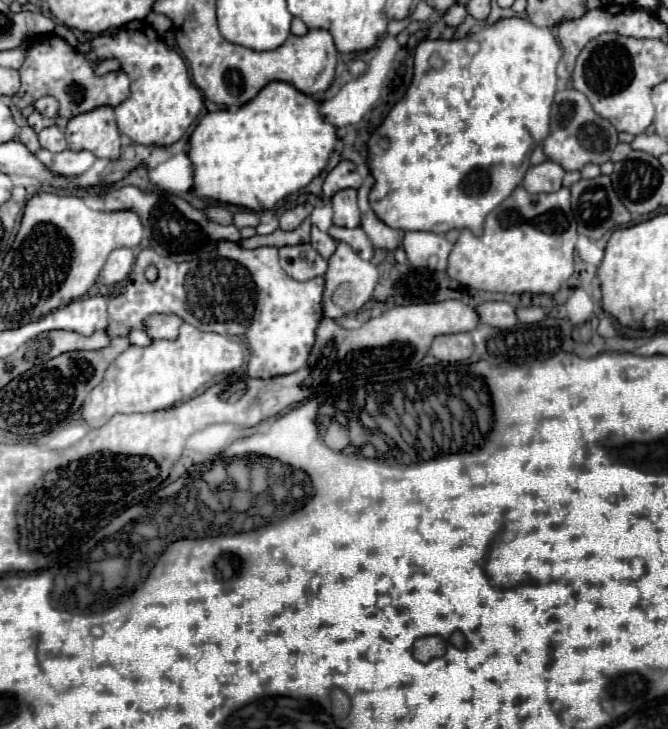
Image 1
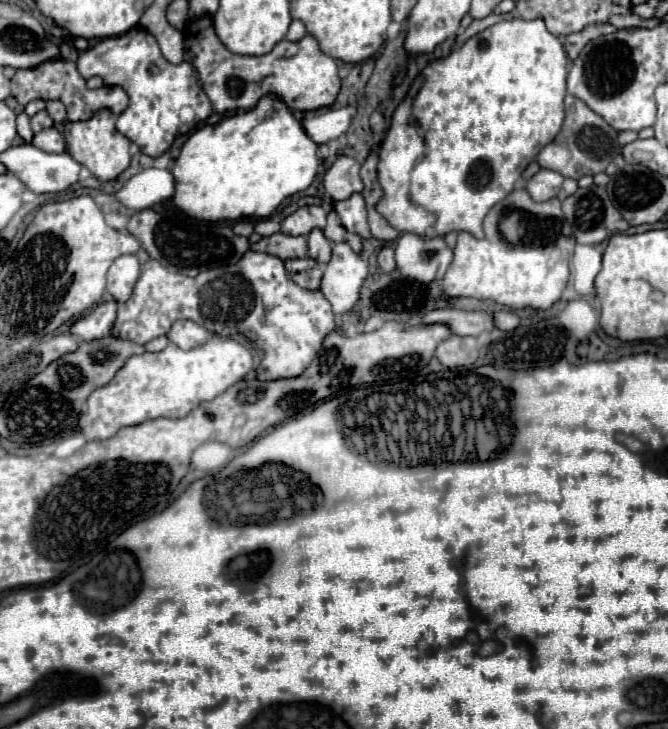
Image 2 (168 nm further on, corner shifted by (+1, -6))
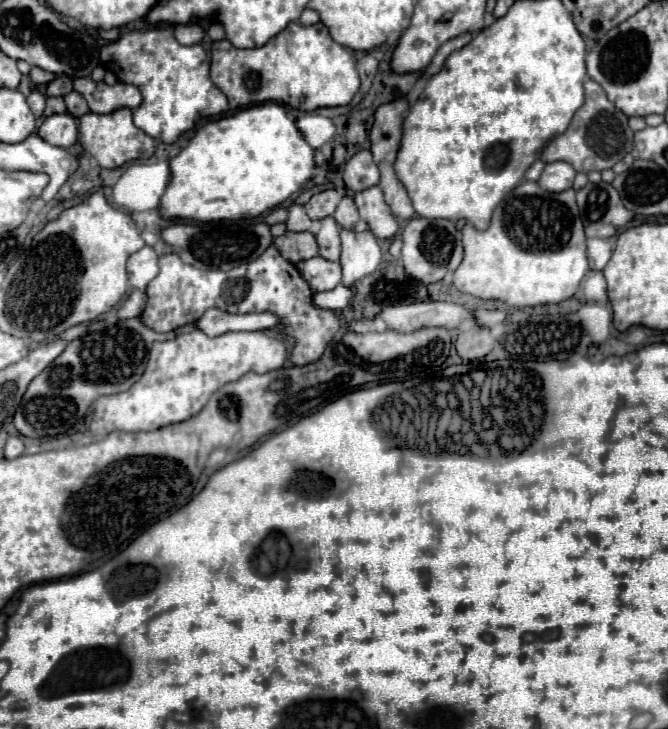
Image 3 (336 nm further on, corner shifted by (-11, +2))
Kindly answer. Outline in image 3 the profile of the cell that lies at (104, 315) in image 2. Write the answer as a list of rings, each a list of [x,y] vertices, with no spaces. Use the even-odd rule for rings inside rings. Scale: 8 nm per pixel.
[[[134,290],[126,300],[124,300],[124,306],[118,310],[118,318],[134,318],[134,316],[140,316],[142,310],[146,306],[146,292],[142,290]]]

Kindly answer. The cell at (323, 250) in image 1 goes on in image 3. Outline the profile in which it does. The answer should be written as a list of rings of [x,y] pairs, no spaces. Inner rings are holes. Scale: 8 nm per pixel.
[[[324,218],[320,224],[320,232],[316,234],[320,256],[336,262],[340,258],[340,228],[334,218]]]

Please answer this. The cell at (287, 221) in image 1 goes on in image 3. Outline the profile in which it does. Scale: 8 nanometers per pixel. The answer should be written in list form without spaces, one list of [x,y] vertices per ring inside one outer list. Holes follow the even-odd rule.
[[[328,188],[320,194],[314,194],[308,204],[306,204],[306,212],[312,220],[320,220],[320,218],[326,218],[326,216],[332,216],[338,202],[342,200],[342,196],[334,190],[334,188]]]

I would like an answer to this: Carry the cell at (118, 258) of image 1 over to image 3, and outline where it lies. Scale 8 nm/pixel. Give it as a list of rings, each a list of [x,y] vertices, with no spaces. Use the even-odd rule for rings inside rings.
[[[144,246],[142,250],[134,252],[128,258],[128,276],[134,288],[146,290],[146,286],[156,274],[158,274],[158,254],[154,252],[154,248]]]

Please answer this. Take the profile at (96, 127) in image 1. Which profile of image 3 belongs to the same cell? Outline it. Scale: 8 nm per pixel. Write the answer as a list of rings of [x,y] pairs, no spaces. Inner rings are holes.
[[[120,108],[120,110],[110,112],[110,114],[88,112],[78,122],[80,122],[78,140],[80,140],[82,148],[88,154],[92,154],[102,168],[112,170],[112,168],[122,166],[124,162],[130,162],[130,160],[136,160],[136,158],[150,158],[156,150],[156,140],[134,126],[130,108]]]

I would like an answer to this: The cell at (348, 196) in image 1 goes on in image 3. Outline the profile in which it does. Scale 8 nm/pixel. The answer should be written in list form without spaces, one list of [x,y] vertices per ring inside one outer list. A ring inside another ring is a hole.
[[[372,186],[364,192],[354,194],[354,200],[356,200],[362,220],[368,222],[368,228],[372,230],[376,238],[388,240],[396,236],[396,232],[400,230],[400,222],[392,214],[390,206],[384,202],[384,194],[378,186]]]

